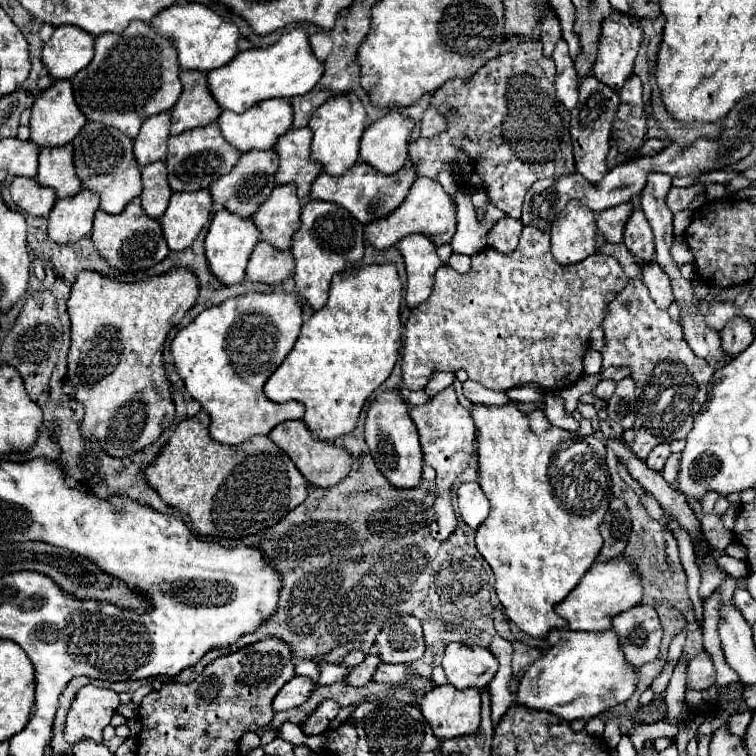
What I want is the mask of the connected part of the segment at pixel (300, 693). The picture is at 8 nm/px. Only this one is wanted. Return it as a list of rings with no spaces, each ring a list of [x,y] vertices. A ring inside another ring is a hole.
[[[292,677],[280,691],[278,695],[274,697],[272,701],[272,709],[274,711],[286,711],[286,709],[292,709],[292,707],[298,707],[302,705],[308,697],[310,697],[310,691],[312,691],[312,681],[310,677]]]

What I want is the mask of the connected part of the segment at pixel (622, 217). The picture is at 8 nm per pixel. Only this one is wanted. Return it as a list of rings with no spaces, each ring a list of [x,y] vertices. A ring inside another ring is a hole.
[[[616,205],[598,215],[598,231],[600,237],[608,243],[620,243],[624,235],[626,219],[630,217],[630,211],[634,205]]]

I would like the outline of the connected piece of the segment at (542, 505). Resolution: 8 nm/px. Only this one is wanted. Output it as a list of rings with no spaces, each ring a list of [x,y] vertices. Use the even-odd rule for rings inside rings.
[[[514,401],[500,407],[472,403],[470,417],[478,431],[480,487],[492,505],[488,519],[476,531],[476,549],[496,575],[494,587],[508,619],[524,633],[542,637],[550,629],[566,627],[566,621],[554,613],[554,605],[578,585],[602,547],[598,525],[608,509],[612,485],[606,467],[606,447],[594,435],[580,437],[552,425],[542,409],[524,413]]]

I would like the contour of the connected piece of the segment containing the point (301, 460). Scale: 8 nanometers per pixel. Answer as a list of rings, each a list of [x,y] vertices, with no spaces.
[[[284,421],[284,423],[276,425],[268,437],[294,461],[294,465],[304,473],[306,481],[316,487],[332,487],[332,485],[340,483],[344,479],[344,475],[348,475],[348,471],[350,471],[350,465],[352,465],[350,453],[346,453],[346,449],[336,447],[332,443],[314,441],[302,421]]]

